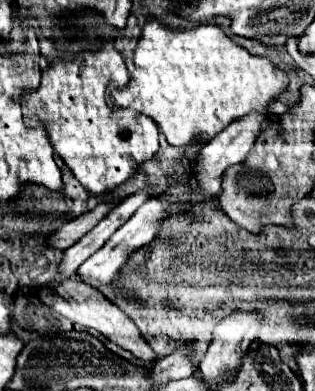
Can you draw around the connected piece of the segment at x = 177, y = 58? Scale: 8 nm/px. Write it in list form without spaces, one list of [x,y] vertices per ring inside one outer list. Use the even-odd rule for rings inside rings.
[[[150,16],[146,18],[146,24],[142,28],[142,36],[138,40],[136,52],[134,52],[134,70],[130,74],[130,80],[124,88],[116,88],[114,84],[108,86],[108,104],[112,106],[130,106],[138,110],[140,114],[146,114],[154,118],[164,138],[174,144],[182,146],[182,164],[188,174],[194,172],[194,164],[198,162],[198,152],[184,152],[186,146],[192,142],[192,138],[200,136],[204,140],[210,140],[220,130],[224,130],[232,120],[258,110],[258,112],[270,112],[268,102],[276,98],[278,92],[282,92],[288,86],[288,76],[284,70],[280,70],[276,64],[272,64],[264,56],[254,56],[240,44],[232,42],[222,26],[218,24],[204,24],[190,30],[178,30],[170,28],[168,24],[162,24],[158,18]]]

